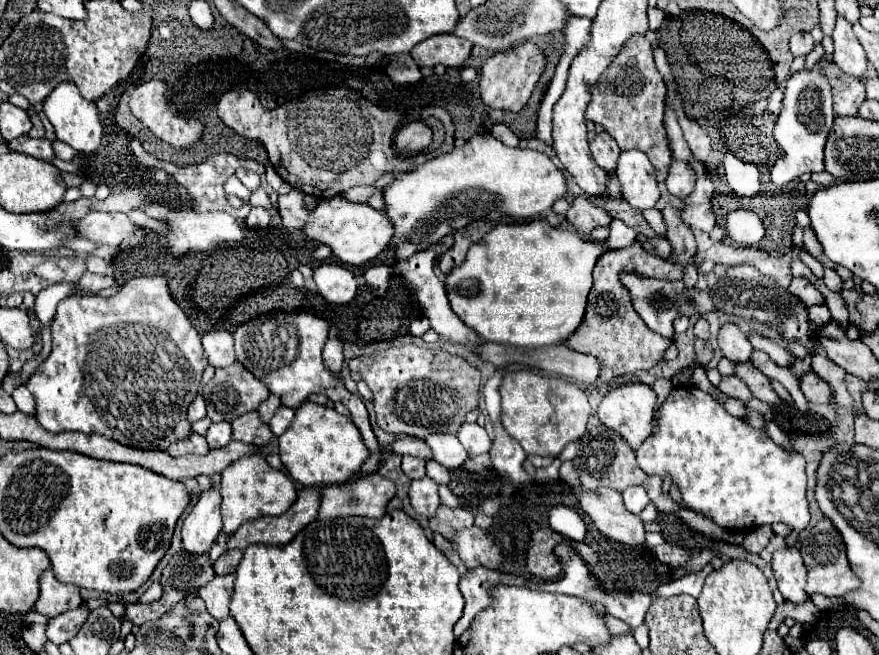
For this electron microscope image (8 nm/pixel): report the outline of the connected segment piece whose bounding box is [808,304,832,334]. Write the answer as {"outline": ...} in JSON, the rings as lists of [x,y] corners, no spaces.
{"outline":[[[826,304],[810,306],[810,308],[808,308],[808,314],[810,314],[812,322],[814,322],[814,326],[812,326],[812,334],[816,332],[816,326],[824,326],[824,322],[830,322],[830,320],[832,320],[830,310],[828,310],[828,306],[826,306]]]}

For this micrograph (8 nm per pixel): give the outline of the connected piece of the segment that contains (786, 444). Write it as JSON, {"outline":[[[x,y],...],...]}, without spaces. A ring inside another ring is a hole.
{"outline":[[[766,422],[766,434],[776,442],[776,444],[780,444],[782,448],[786,448],[786,450],[794,450],[792,448],[792,444],[790,444],[790,438],[776,426],[776,422]]]}

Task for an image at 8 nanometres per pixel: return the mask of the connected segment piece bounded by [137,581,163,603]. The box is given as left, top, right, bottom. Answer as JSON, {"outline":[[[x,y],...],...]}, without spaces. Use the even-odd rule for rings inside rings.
{"outline":[[[155,581],[139,598],[138,603],[147,603],[158,600],[163,594],[162,585]]]}

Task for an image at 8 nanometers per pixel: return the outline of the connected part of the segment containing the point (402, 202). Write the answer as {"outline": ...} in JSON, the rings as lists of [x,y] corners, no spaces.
{"outline":[[[490,134],[474,136],[462,148],[454,148],[452,152],[440,154],[428,160],[426,164],[414,168],[412,172],[400,174],[390,186],[384,188],[384,202],[388,206],[386,216],[394,222],[394,236],[398,244],[396,260],[404,260],[416,250],[424,250],[432,242],[440,242],[446,234],[464,228],[472,220],[480,220],[490,212],[500,212],[512,218],[536,216],[552,208],[552,204],[564,198],[566,192],[568,192],[568,184],[564,172],[556,168],[546,154],[536,150],[504,146],[500,140],[496,140]]]}

